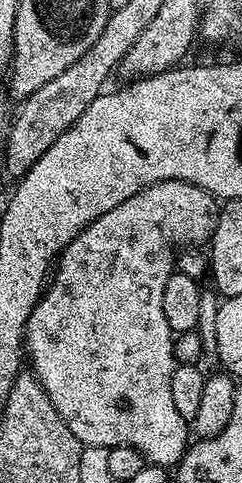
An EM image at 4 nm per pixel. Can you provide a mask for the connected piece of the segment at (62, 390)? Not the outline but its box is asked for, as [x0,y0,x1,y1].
[24,181,219,467]

